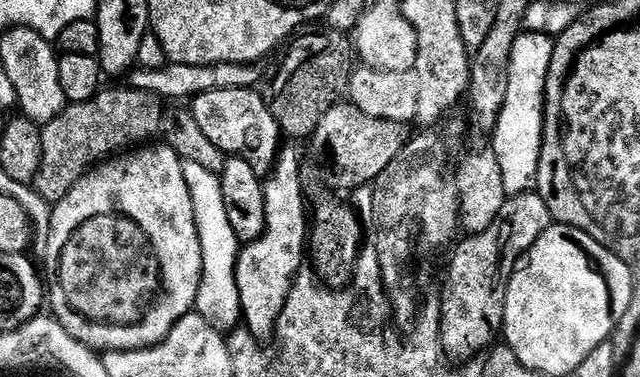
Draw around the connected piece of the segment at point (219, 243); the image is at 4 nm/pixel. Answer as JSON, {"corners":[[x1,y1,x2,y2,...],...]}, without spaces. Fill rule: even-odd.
{"corners":[[198,207,196,209,196,222,202,246,203,270,201,284,198,286,196,313,202,315,207,321,217,323,220,327,229,328,237,324,240,325,242,310,240,308,240,293,237,291,235,276,236,260,241,249,239,238,233,232,232,226,228,224,222,207]]}

